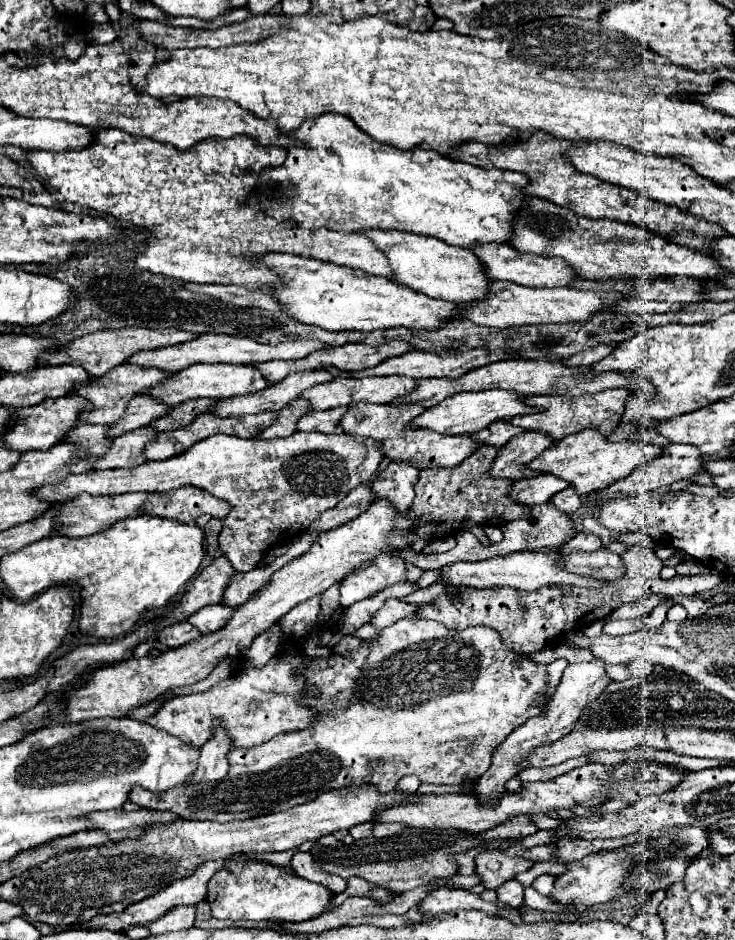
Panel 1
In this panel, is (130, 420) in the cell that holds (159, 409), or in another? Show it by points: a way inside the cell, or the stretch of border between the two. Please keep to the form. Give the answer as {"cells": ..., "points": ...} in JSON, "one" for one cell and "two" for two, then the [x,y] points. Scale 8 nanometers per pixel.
{"cells":"one","points":[[144,417]]}

